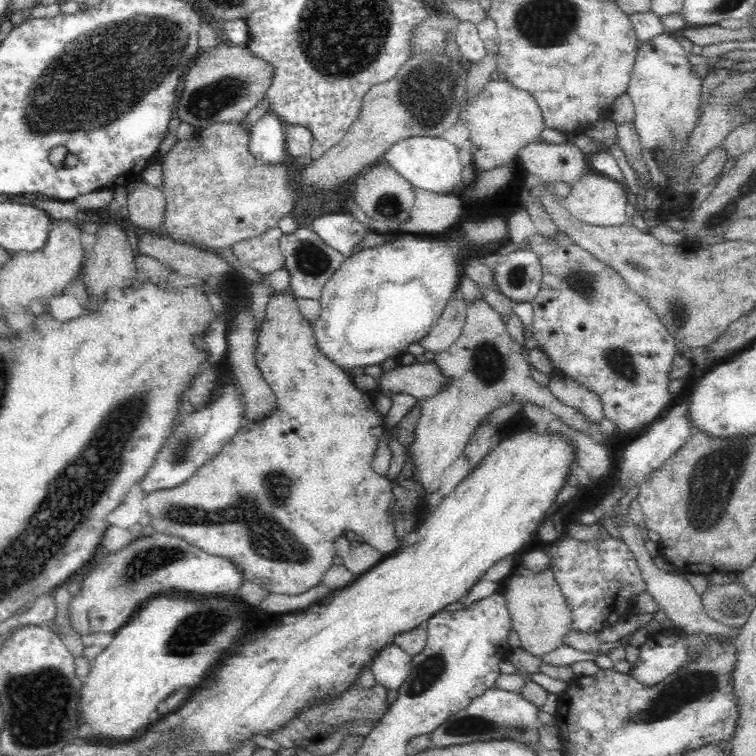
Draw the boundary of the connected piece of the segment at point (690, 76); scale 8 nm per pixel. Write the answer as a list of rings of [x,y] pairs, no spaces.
[[[662,33],[660,36],[650,38],[648,42],[640,44],[637,56],[627,87],[634,106],[635,128],[641,146],[656,148],[661,141],[672,141],[679,137],[690,137],[699,120],[698,110],[702,100],[703,81],[706,78],[696,75],[696,69],[688,62],[688,53],[680,47],[679,42],[671,33]]]

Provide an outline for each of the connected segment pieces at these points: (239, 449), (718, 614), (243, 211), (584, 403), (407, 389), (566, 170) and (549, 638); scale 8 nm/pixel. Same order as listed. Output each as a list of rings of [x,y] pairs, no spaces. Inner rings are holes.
[[[291,288],[289,289],[289,291],[276,294],[270,299],[264,320],[260,324],[259,340],[254,358],[256,368],[261,371],[265,381],[276,395],[276,410],[267,419],[244,422],[238,434],[232,439],[232,442],[229,442],[222,448],[215,457],[212,457],[212,460],[200,466],[182,484],[171,489],[145,494],[142,499],[142,506],[146,514],[150,516],[151,521],[149,524],[156,530],[156,533],[160,532],[176,536],[210,556],[230,559],[237,567],[237,570],[241,572],[243,578],[270,578],[270,580],[252,580],[252,584],[256,584],[258,588],[264,588],[268,593],[294,596],[306,592],[308,589],[314,588],[321,583],[324,574],[334,565],[334,541],[339,536],[344,536],[346,532],[354,532],[354,534],[362,537],[365,544],[378,550],[384,556],[395,554],[401,543],[394,533],[394,521],[388,519],[388,504],[392,504],[392,500],[394,500],[392,486],[387,477],[380,476],[377,472],[374,472],[372,465],[370,465],[372,464],[372,458],[374,458],[374,452],[378,448],[378,442],[384,436],[384,430],[387,430],[383,416],[376,409],[373,398],[370,398],[372,393],[358,389],[354,385],[352,375],[346,374],[346,371],[340,368],[340,365],[334,364],[316,347],[317,343],[314,340],[311,325],[300,314],[297,298],[293,295]]]
[[[742,584],[713,585],[701,594],[708,617],[728,626],[740,628],[754,610],[755,598]]]
[[[214,122],[212,125],[204,126],[204,128],[198,130],[198,134],[194,134],[188,142],[184,144],[178,143],[178,146],[174,146],[174,150],[170,150],[170,154],[166,154],[164,164],[161,164],[163,171],[163,183],[162,193],[165,197],[165,210],[164,210],[164,222],[162,222],[165,234],[170,236],[174,240],[182,242],[195,242],[196,244],[203,244],[203,246],[209,246],[210,248],[229,248],[242,240],[250,240],[264,234],[270,228],[277,226],[278,220],[286,214],[290,213],[290,210],[294,208],[294,186],[292,186],[292,178],[288,176],[288,166],[284,164],[267,164],[264,160],[259,160],[254,156],[254,153],[250,149],[250,135],[251,131],[248,131],[242,122]]]
[[[552,374],[547,387],[552,396],[555,396],[562,404],[579,409],[587,420],[595,422],[602,420],[603,409],[600,408],[600,397],[583,384]]]
[[[415,363],[398,366],[383,373],[376,389],[386,395],[410,394],[419,402],[444,389],[444,375],[438,371],[436,363]]]
[[[538,140],[522,146],[516,154],[522,163],[524,173],[533,179],[543,180],[549,184],[565,182],[570,188],[580,178],[586,166],[585,154],[574,144],[549,144]]]
[[[550,569],[536,574],[535,577],[512,574],[508,580],[502,582],[502,590],[513,629],[518,633],[521,642],[520,647],[536,657],[541,657],[563,645],[562,638],[571,631],[572,610]]]

